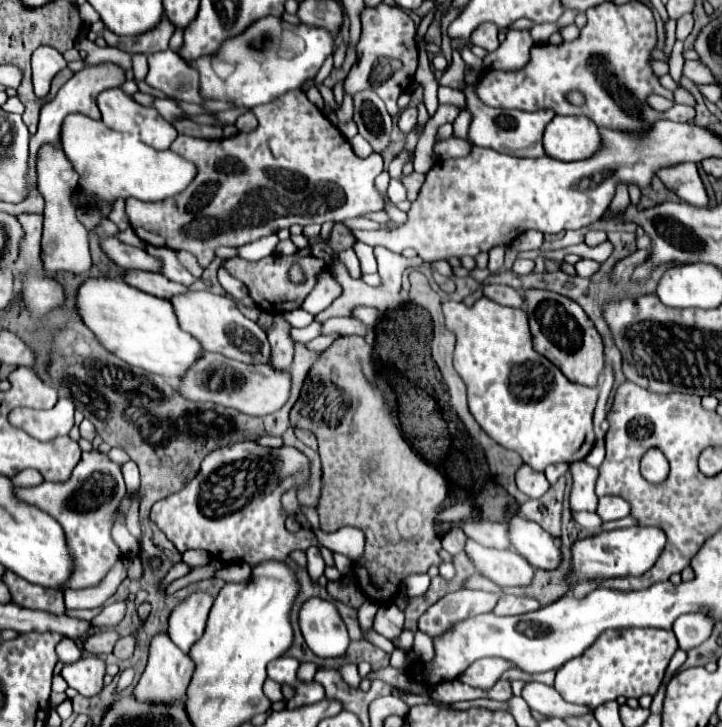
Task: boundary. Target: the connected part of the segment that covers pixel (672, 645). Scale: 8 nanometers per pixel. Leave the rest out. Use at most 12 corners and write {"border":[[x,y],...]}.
{"border":[[608,630],[554,688],[592,710],[654,696],[672,630]]}

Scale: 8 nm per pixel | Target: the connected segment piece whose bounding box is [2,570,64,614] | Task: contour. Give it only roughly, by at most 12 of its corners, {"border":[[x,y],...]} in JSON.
{"border":[[6,570],[2,582],[22,608],[64,614],[62,592]]}

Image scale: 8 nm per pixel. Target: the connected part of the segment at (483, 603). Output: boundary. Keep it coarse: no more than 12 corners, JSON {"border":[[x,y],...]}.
{"border":[[448,592],[418,620],[430,638],[456,620],[492,612],[500,594]]}

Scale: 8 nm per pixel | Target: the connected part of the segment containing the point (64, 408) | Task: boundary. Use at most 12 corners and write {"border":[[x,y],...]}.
{"border":[[72,400],[50,410],[16,408],[9,422],[38,440],[66,436],[74,426]]}

